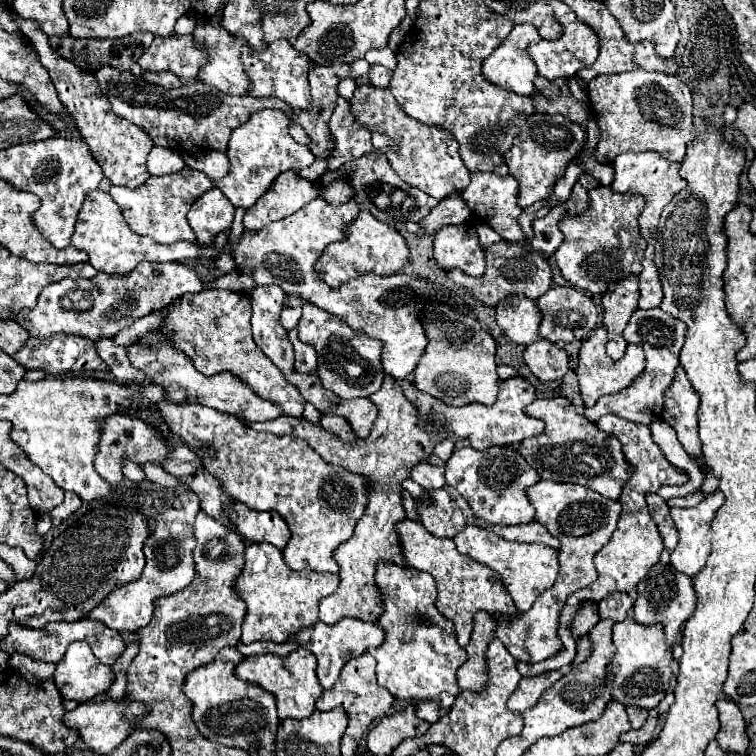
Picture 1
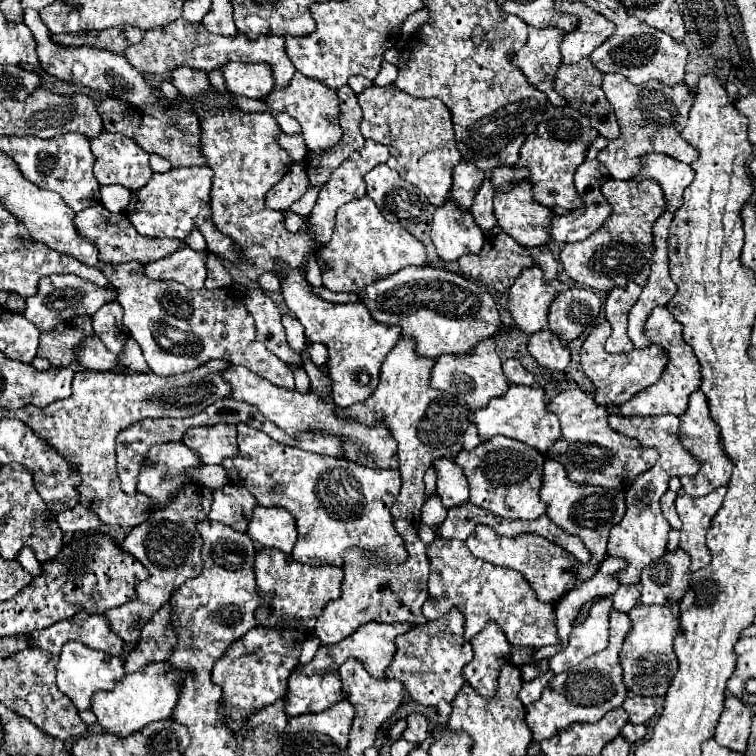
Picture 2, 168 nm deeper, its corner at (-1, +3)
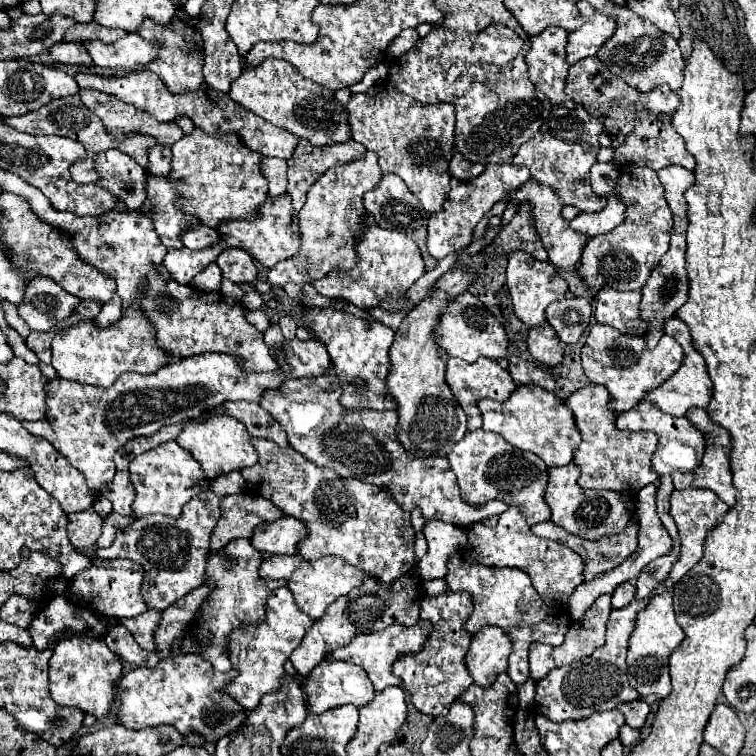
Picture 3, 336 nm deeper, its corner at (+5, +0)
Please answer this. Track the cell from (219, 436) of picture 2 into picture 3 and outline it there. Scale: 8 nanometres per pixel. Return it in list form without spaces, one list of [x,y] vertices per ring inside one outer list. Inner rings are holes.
[[[214,415],[206,423],[186,421],[186,427],[176,437],[176,443],[182,449],[190,451],[194,455],[194,459],[200,461],[208,479],[214,479],[218,475],[226,475],[226,473],[236,471],[240,467],[252,467],[258,461],[258,453],[250,443],[248,431],[242,427],[240,421],[232,419],[230,415]]]

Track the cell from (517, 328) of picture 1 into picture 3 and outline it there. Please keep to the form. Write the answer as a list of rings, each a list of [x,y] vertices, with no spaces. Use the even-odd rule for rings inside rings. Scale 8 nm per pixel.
[[[522,251],[514,253],[508,259],[508,269],[506,269],[506,285],[508,285],[508,293],[514,305],[514,313],[516,317],[526,323],[528,327],[538,327],[546,323],[544,311],[552,301],[560,301],[564,299],[564,293],[568,291],[566,281],[556,273],[556,269],[552,267],[552,263],[542,263],[532,259],[530,255],[524,255]]]

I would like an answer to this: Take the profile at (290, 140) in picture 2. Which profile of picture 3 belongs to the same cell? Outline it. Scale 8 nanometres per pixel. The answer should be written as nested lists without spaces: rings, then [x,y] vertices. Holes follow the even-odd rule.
[[[130,71],[130,73],[126,73],[122,77],[114,77],[114,79],[92,75],[92,73],[78,73],[76,81],[82,89],[90,87],[90,89],[98,89],[102,93],[116,95],[118,99],[148,111],[158,121],[172,121],[178,115],[188,115],[194,121],[194,125],[204,129],[206,133],[214,135],[214,131],[236,131],[244,139],[244,143],[248,143],[248,147],[252,147],[252,151],[258,151],[264,157],[278,157],[278,159],[288,161],[288,159],[292,159],[294,149],[298,145],[298,137],[294,133],[274,127],[266,119],[236,105],[228,95],[216,95],[216,91],[212,91],[208,85],[204,85],[196,95],[188,95],[188,93],[174,95],[152,71]]]

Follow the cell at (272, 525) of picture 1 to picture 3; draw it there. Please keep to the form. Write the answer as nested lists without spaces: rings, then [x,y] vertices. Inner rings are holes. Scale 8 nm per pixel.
[[[280,517],[276,521],[266,521],[258,525],[250,537],[250,543],[260,553],[270,555],[296,555],[296,543],[304,539],[306,527],[292,517]]]

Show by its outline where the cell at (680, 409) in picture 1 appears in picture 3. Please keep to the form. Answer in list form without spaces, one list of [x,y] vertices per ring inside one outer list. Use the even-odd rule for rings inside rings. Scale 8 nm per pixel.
[[[692,407],[686,417],[690,419],[690,423],[702,431],[704,439],[706,439],[706,447],[704,447],[704,455],[700,459],[700,467],[696,467],[696,471],[690,471],[690,473],[672,473],[672,481],[674,481],[674,487],[676,489],[688,489],[688,487],[702,487],[702,489],[712,489],[724,503],[728,503],[730,507],[734,505],[734,495],[736,495],[736,489],[732,485],[732,473],[730,473],[730,457],[728,457],[728,451],[730,451],[730,435],[728,431],[724,431],[724,427],[720,427],[718,423],[714,423],[708,413],[700,407]]]

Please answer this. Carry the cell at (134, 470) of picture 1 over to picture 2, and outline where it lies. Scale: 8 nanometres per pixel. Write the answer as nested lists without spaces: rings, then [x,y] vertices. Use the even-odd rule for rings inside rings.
[[[182,442],[156,444],[154,448],[150,448],[150,454],[146,454],[146,464],[138,474],[138,492],[150,496],[156,502],[156,508],[164,508],[168,500],[172,500],[172,496],[176,496],[188,482],[194,482],[192,478],[186,476],[186,470],[198,466],[202,466],[200,456],[194,450],[186,448]]]

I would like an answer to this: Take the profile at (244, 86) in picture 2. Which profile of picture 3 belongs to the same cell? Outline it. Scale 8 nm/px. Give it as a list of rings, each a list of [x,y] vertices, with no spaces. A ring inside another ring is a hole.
[[[264,59],[258,67],[244,69],[242,75],[232,81],[228,93],[244,109],[264,117],[276,127],[308,139],[314,147],[324,147],[350,139],[346,109],[334,99],[332,91],[324,91],[314,83],[308,83],[290,63],[278,59]]]

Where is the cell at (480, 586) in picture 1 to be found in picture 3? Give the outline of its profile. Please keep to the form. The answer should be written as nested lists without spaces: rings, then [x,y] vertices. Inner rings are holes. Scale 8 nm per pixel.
[[[456,551],[450,555],[448,573],[444,577],[448,591],[466,591],[472,595],[474,611],[470,613],[468,621],[464,623],[464,631],[476,633],[486,625],[496,625],[504,629],[504,633],[512,641],[512,653],[508,663],[508,675],[518,685],[528,679],[528,649],[532,643],[546,643],[546,645],[560,645],[564,643],[564,635],[570,627],[570,619],[566,613],[556,613],[544,605],[540,595],[530,583],[530,577],[520,569],[490,569],[486,565],[476,563],[468,555]]]

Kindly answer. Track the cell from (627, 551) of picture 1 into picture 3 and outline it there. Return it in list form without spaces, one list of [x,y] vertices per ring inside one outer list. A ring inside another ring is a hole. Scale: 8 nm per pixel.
[[[640,403],[630,411],[624,411],[616,417],[616,429],[620,431],[654,431],[658,435],[658,449],[652,457],[652,471],[656,471],[660,477],[670,475],[672,471],[694,471],[700,463],[700,457],[704,453],[704,437],[700,431],[696,431],[686,417],[670,417],[662,413],[652,403]]]

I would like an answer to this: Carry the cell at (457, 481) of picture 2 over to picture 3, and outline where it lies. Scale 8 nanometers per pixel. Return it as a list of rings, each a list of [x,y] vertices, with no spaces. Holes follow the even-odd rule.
[[[332,373],[310,379],[286,379],[278,389],[262,393],[260,407],[282,425],[292,449],[302,457],[320,467],[330,467],[342,477],[356,477],[364,483],[388,487],[404,511],[420,507],[426,521],[440,519],[458,527],[470,527],[488,515],[500,515],[508,509],[500,501],[486,503],[484,507],[464,503],[446,457],[416,459],[400,447],[394,433],[396,411],[348,411],[338,403],[340,393],[342,387]]]

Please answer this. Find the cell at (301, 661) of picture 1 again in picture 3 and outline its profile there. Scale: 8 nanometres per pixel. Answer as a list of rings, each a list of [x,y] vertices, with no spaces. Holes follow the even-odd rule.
[[[322,661],[316,669],[312,669],[310,675],[302,677],[302,685],[308,695],[308,711],[314,715],[320,715],[328,709],[348,705],[348,703],[356,707],[364,707],[374,697],[374,687],[368,675],[360,667],[344,661]]]

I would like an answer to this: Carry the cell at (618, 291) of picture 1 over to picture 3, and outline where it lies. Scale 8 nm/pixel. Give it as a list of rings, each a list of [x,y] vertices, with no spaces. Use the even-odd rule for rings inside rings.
[[[604,287],[596,295],[596,321],[618,329],[620,333],[628,333],[640,321],[638,317],[640,305],[640,291],[616,291]]]

